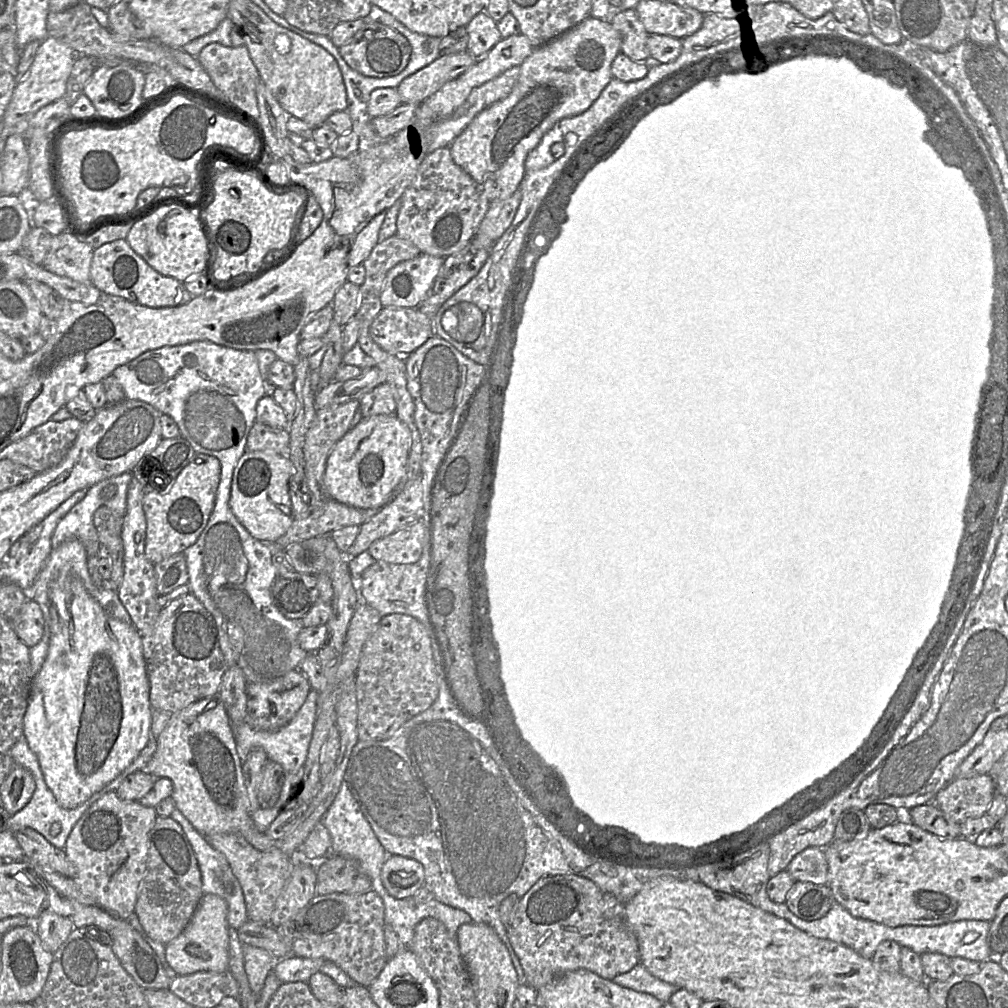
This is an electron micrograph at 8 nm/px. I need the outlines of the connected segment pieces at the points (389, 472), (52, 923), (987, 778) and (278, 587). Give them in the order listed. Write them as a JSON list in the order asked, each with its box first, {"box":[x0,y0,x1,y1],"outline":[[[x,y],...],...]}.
[{"box":[324,413,410,509],"outline":[[[396,413],[362,417],[328,455],[324,472],[327,492],[343,504],[365,509],[382,508],[405,481],[410,447],[410,430]]]},{"box":[30,913,74,953],"outline":[[[43,913],[30,921],[30,928],[39,936],[44,948],[54,953],[74,929],[71,918],[55,913]]]},{"box":[934,773,995,824],"outline":[[[989,773],[954,778],[937,793],[934,804],[961,824],[986,814],[995,793],[995,778]]]},{"box":[271,572,319,620],"outline":[[[297,572],[278,576],[271,587],[271,595],[285,618],[302,620],[319,597],[316,576]]]}]

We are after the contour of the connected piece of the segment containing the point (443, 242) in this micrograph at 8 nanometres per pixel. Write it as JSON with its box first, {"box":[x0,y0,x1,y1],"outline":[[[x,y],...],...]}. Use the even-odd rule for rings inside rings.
{"box":[396,147,490,258],"outline":[[[441,147],[425,155],[414,181],[403,193],[396,222],[396,235],[417,246],[421,253],[445,258],[463,249],[470,242],[489,205],[490,201],[473,178],[454,162],[450,148]]]}

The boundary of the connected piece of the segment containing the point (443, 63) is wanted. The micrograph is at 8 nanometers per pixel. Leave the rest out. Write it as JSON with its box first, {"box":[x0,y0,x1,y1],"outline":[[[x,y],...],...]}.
{"box":[397,51,476,103],"outline":[[[468,51],[439,56],[399,84],[397,90],[401,96],[401,103],[422,103],[445,83],[467,71],[475,61],[476,58]]]}

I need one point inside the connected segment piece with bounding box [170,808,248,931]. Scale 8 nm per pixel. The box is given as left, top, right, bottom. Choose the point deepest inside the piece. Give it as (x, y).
(217, 877)

